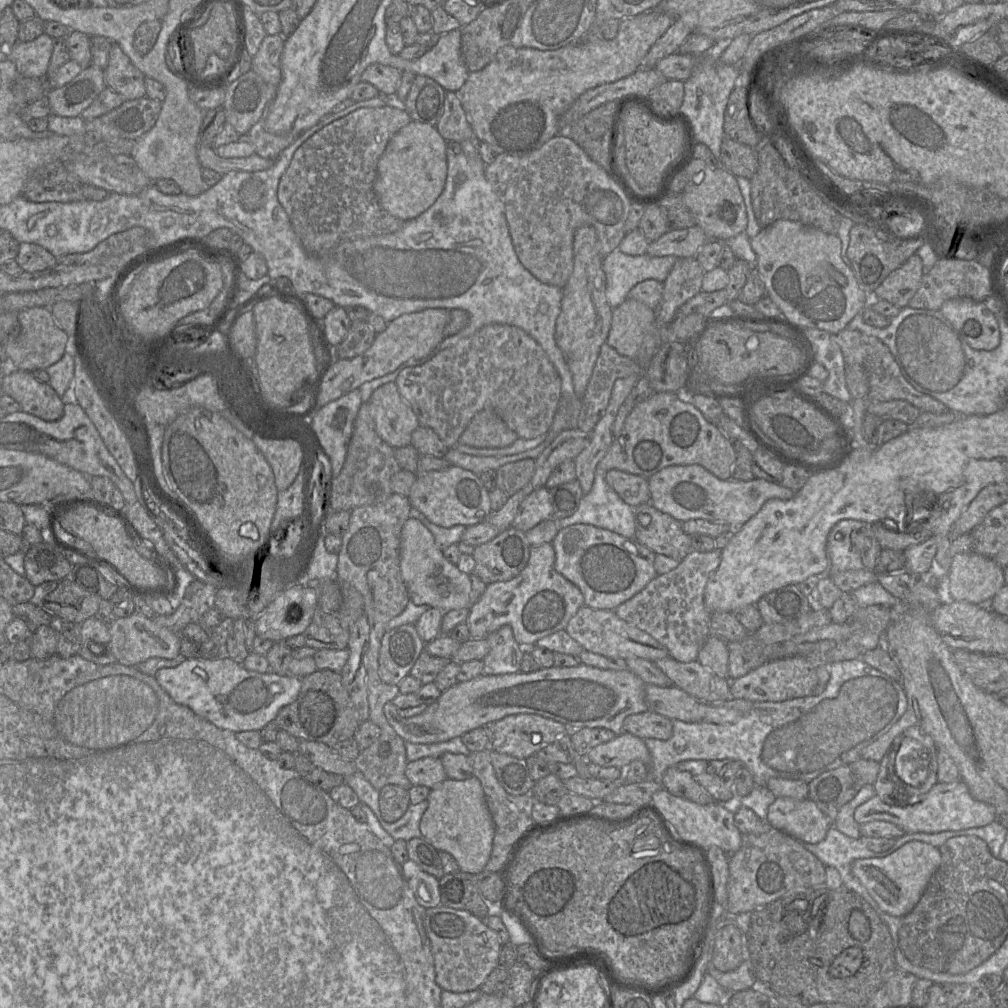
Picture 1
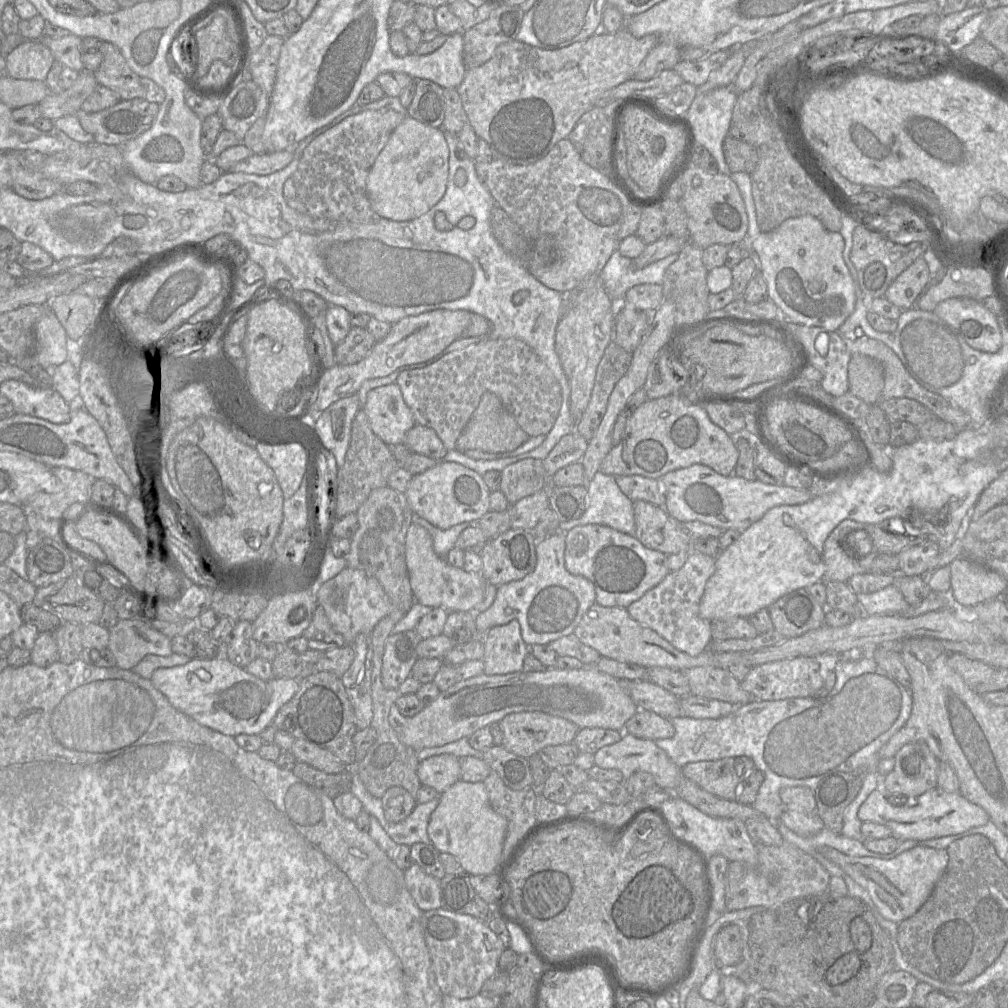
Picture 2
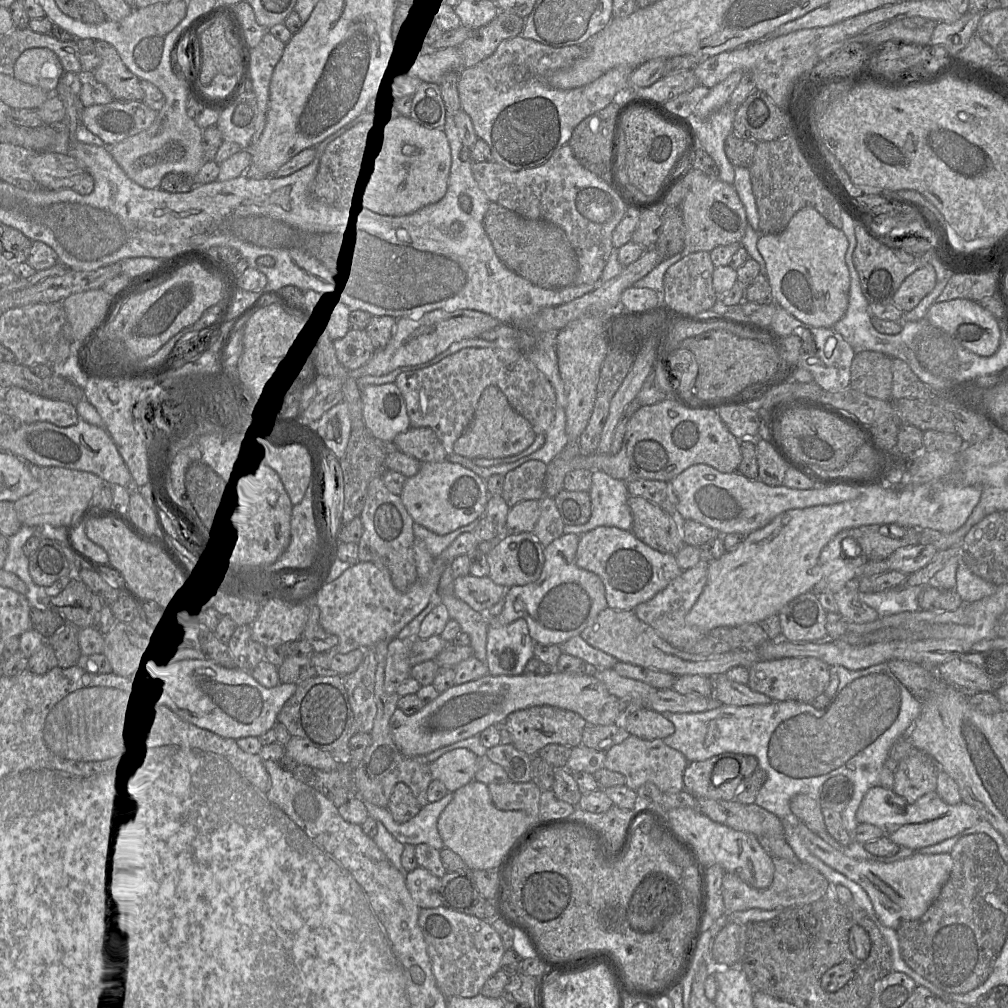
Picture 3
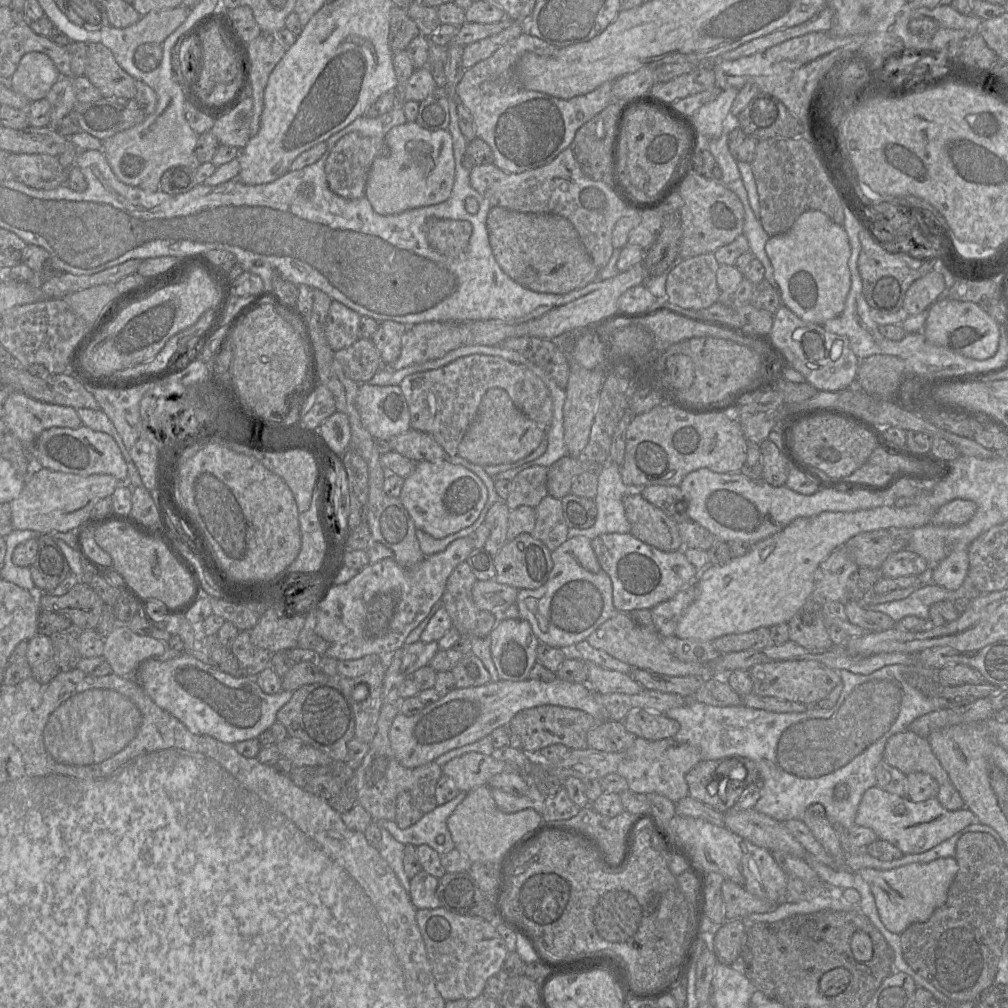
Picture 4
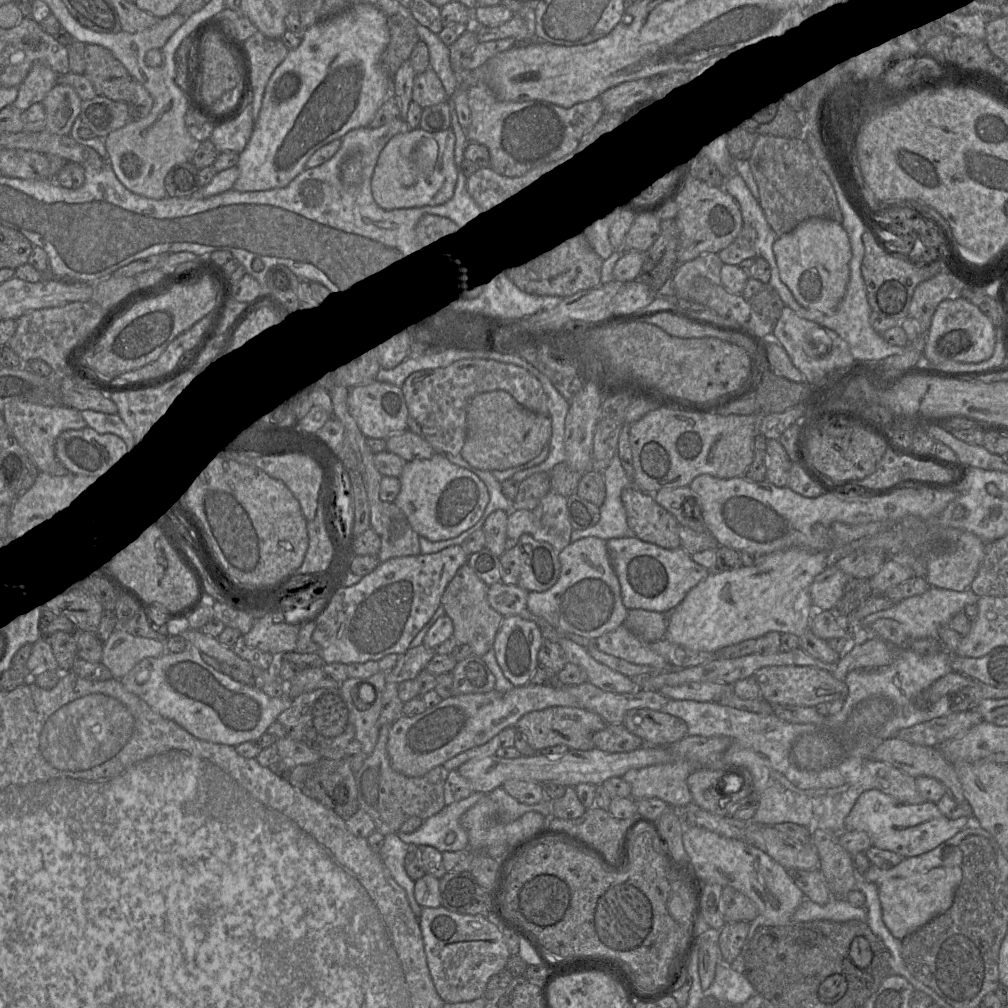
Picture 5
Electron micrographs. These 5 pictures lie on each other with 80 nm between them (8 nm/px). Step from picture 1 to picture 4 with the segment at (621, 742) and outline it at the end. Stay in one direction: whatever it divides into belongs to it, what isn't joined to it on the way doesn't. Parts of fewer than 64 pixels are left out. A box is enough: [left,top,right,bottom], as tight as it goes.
[616,737,700,803]

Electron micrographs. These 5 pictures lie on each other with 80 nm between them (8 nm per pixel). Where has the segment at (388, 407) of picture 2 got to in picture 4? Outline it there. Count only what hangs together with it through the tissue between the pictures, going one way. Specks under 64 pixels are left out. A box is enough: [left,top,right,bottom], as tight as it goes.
[356,383,411,441]

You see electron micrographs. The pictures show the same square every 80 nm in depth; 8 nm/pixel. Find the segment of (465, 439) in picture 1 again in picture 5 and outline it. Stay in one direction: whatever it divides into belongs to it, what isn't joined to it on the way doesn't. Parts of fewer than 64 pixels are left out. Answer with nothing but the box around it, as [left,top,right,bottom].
[460,390,551,471]

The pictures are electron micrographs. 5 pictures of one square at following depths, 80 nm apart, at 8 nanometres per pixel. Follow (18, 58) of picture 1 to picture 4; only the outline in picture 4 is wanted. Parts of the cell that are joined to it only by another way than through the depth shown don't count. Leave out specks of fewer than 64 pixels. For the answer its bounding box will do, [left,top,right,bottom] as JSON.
[11,52,61,102]

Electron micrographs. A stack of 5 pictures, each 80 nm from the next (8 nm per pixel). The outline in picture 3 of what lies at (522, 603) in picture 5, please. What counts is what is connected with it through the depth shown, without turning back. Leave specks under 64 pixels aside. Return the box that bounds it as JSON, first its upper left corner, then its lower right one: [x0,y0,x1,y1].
[454,575,507,612]

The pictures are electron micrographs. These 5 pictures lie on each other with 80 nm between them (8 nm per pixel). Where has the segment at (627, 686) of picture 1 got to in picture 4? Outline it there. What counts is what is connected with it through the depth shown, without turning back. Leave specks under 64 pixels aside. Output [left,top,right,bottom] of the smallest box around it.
[390,677,607,768]

